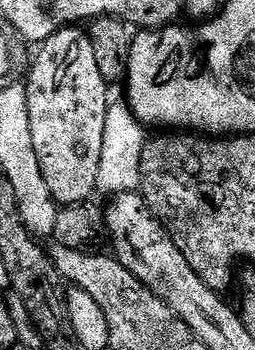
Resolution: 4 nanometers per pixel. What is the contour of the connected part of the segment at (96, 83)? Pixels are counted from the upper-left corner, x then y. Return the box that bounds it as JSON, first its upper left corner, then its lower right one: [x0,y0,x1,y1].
[25,28,109,207]

